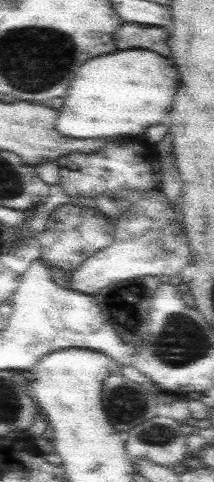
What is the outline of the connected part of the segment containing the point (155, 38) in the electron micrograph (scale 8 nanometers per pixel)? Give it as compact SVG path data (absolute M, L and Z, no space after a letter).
M124 22L114 34L116 46L120 50L142 47L171 58L172 52L167 43L168 37L169 28L137 22Z

